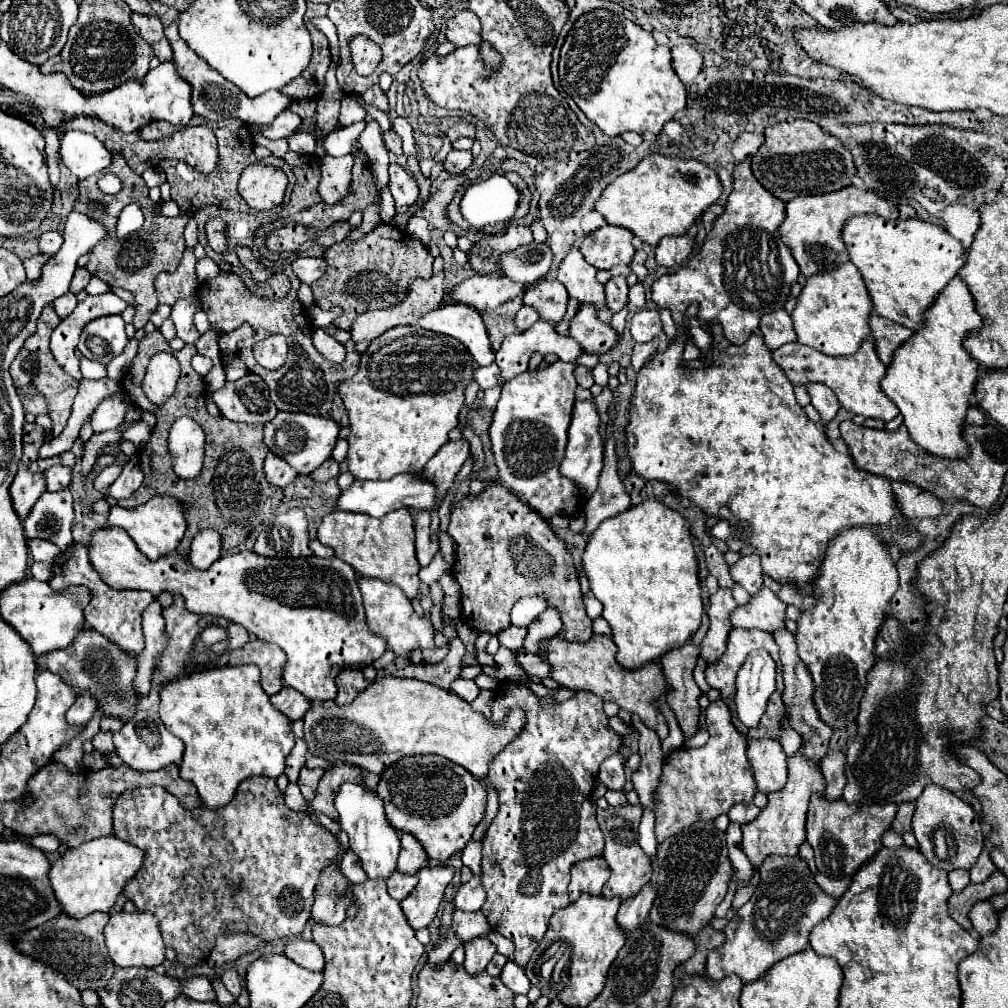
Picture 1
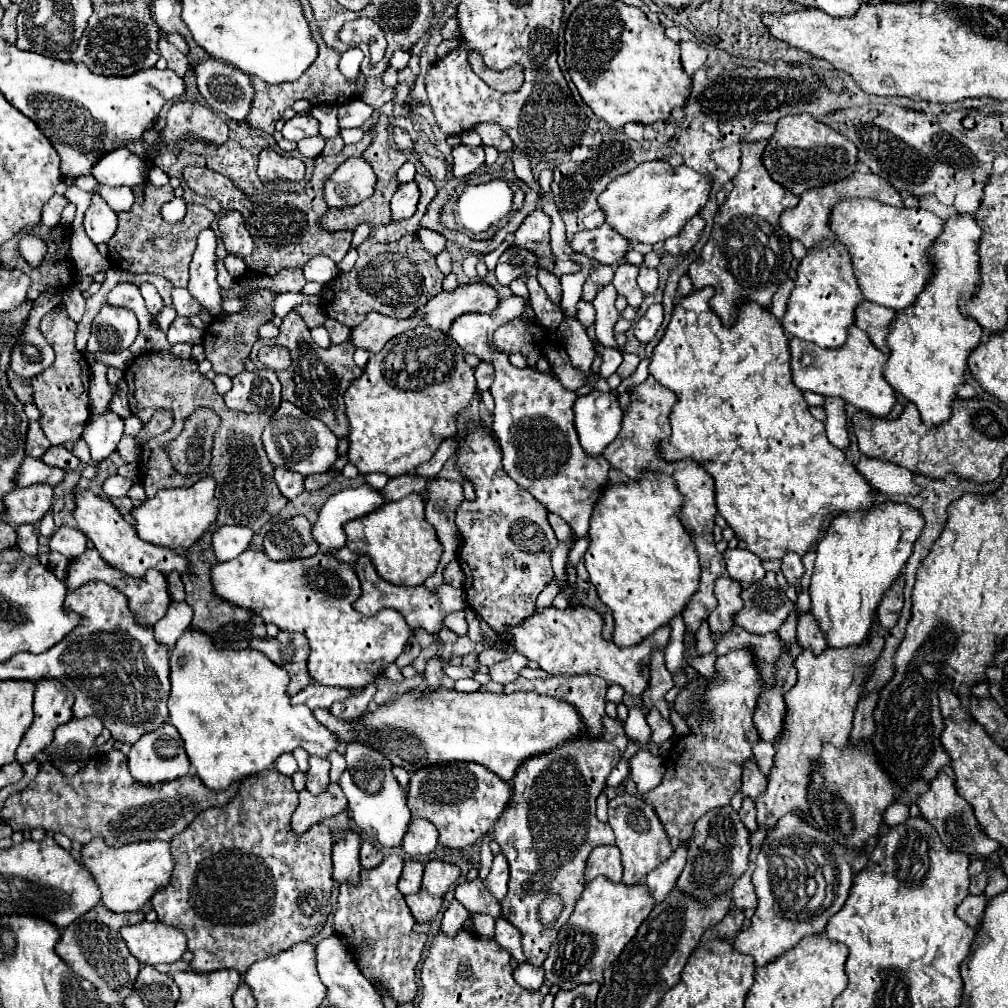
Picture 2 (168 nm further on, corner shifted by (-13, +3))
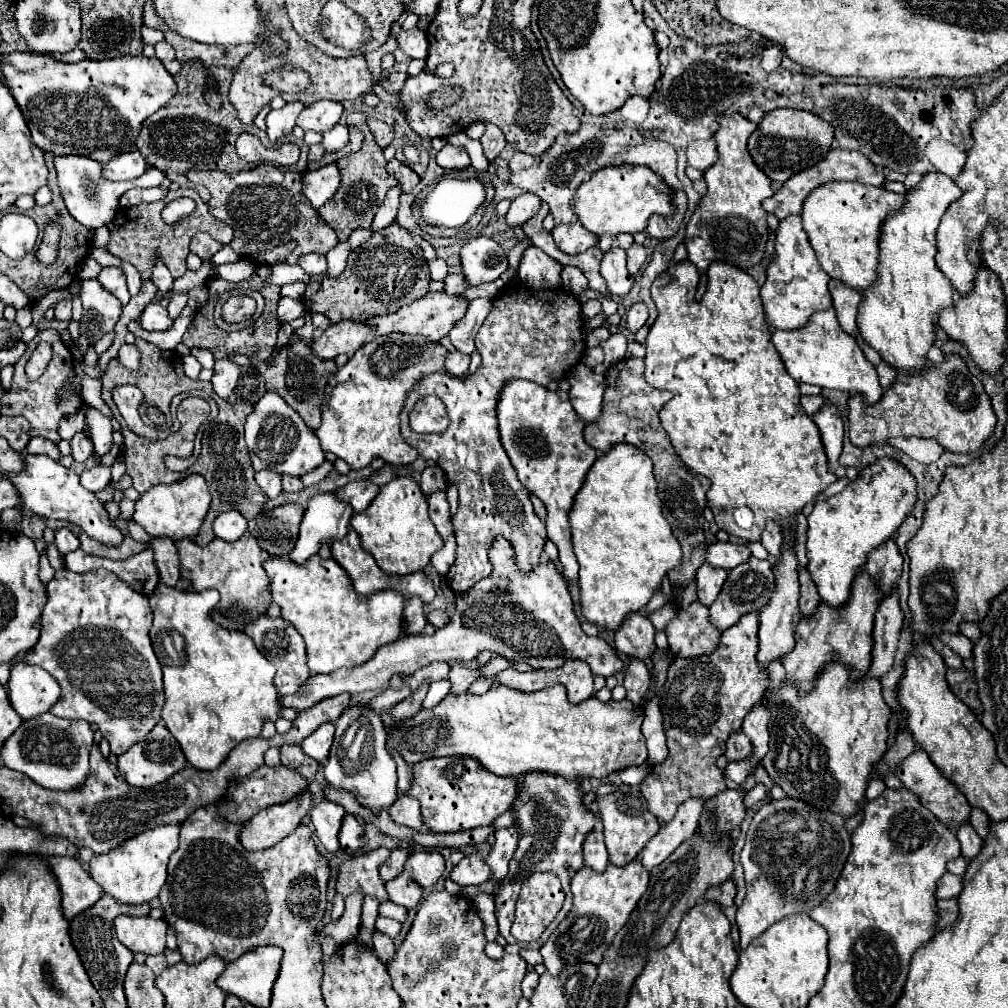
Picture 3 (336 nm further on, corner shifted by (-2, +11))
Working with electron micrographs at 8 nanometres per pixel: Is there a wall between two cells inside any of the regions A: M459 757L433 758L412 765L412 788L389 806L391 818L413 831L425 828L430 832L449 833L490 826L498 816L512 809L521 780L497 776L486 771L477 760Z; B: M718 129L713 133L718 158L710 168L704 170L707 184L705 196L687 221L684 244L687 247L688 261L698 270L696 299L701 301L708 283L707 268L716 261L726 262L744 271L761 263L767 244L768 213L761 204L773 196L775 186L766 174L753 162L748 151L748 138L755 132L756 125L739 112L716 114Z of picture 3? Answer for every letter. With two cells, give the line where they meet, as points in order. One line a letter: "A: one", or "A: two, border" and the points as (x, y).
A: two, border (405, 794), (412, 796), (419, 803), (420, 817), (424, 827)
B: one

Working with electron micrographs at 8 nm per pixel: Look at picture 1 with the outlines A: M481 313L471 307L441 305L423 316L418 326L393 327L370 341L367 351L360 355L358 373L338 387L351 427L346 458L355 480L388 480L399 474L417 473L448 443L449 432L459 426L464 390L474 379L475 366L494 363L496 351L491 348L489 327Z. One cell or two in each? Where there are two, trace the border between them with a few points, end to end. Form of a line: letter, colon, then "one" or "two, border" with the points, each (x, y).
A: two, border (418, 326), (420, 325), (435, 333), (454, 338), (463, 346), (475, 365)

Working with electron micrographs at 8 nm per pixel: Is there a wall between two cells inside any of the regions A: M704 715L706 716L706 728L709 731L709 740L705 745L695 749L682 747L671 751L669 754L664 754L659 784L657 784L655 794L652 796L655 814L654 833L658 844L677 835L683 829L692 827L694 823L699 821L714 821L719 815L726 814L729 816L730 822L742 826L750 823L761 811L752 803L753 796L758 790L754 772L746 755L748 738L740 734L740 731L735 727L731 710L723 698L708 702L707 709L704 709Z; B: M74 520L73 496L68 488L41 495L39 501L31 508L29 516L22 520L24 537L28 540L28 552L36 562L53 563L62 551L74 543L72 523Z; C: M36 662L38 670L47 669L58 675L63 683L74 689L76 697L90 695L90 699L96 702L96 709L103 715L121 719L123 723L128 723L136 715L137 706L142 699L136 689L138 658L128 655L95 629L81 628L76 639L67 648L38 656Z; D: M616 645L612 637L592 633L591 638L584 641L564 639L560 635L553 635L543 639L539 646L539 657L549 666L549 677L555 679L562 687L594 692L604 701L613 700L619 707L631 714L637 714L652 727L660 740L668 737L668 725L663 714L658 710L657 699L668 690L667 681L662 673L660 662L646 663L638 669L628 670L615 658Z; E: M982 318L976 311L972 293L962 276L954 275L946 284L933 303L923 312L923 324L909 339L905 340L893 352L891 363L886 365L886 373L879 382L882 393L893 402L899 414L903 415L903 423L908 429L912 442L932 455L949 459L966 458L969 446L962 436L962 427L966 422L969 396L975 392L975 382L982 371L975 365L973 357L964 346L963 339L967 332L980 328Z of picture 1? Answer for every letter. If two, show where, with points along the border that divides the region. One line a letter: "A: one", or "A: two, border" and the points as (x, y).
A: two, border (751, 802), (736, 802), (725, 813)
B: two, border (28, 540), (30, 538), (47, 538), (62, 550)
C: one
D: one
E: one

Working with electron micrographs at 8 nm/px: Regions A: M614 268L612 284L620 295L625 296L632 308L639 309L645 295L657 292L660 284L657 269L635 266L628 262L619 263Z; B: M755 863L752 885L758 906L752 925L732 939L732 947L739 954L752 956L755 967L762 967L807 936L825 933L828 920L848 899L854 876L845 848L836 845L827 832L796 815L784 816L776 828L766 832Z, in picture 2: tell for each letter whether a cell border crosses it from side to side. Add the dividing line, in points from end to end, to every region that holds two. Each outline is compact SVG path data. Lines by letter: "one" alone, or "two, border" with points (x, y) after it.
A: two, border (639, 266), (636, 282), (644, 295)
B: one

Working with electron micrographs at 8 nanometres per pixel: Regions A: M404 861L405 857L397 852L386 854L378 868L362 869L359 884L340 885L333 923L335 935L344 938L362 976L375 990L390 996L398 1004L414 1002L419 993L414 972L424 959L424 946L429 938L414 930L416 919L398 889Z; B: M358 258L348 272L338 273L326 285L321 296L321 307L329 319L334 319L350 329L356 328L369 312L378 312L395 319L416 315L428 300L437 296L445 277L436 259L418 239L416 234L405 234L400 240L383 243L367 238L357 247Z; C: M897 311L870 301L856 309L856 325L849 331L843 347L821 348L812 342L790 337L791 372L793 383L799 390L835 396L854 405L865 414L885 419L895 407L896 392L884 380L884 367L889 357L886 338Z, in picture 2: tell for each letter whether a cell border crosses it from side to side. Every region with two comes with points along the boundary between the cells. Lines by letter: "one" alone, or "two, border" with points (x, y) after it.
A: one
B: one
C: two, border (855, 327), (861, 328), (869, 336), (869, 339), (883, 353), (888, 355)

